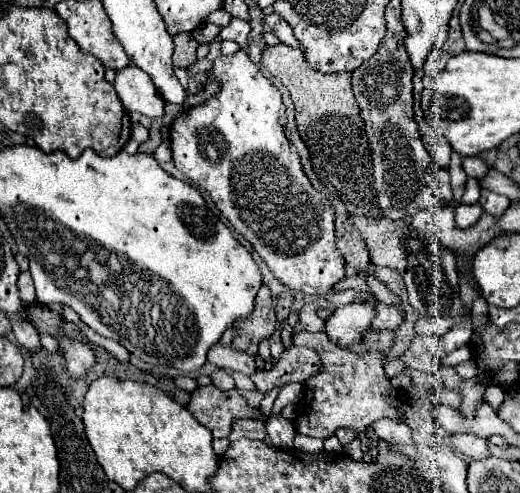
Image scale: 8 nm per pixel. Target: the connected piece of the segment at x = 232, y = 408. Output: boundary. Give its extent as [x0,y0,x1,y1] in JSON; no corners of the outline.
[188,386,260,438]

